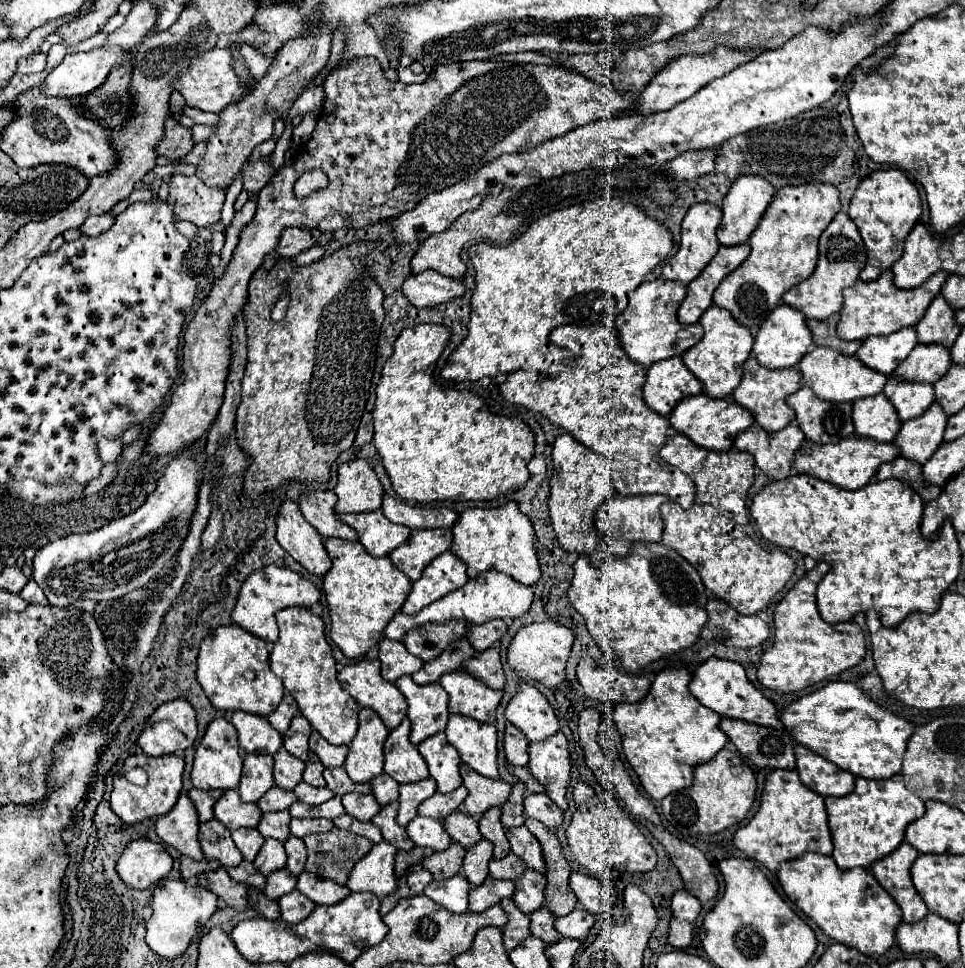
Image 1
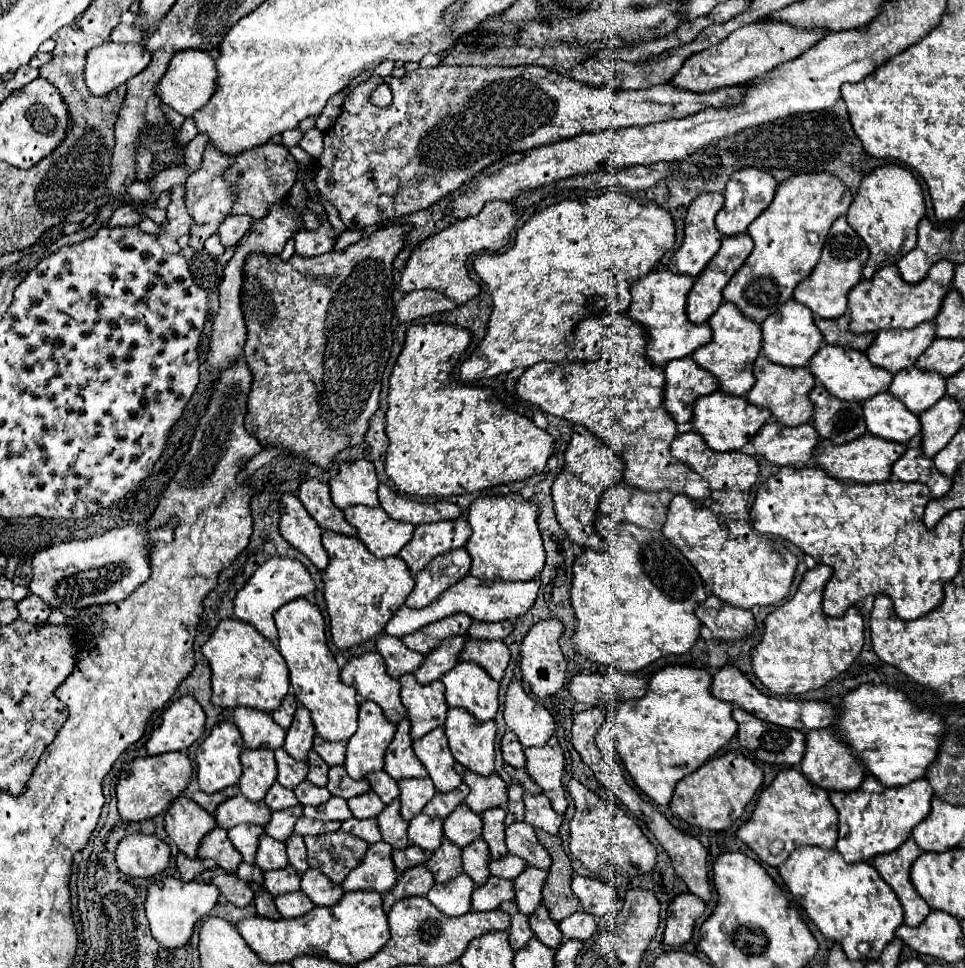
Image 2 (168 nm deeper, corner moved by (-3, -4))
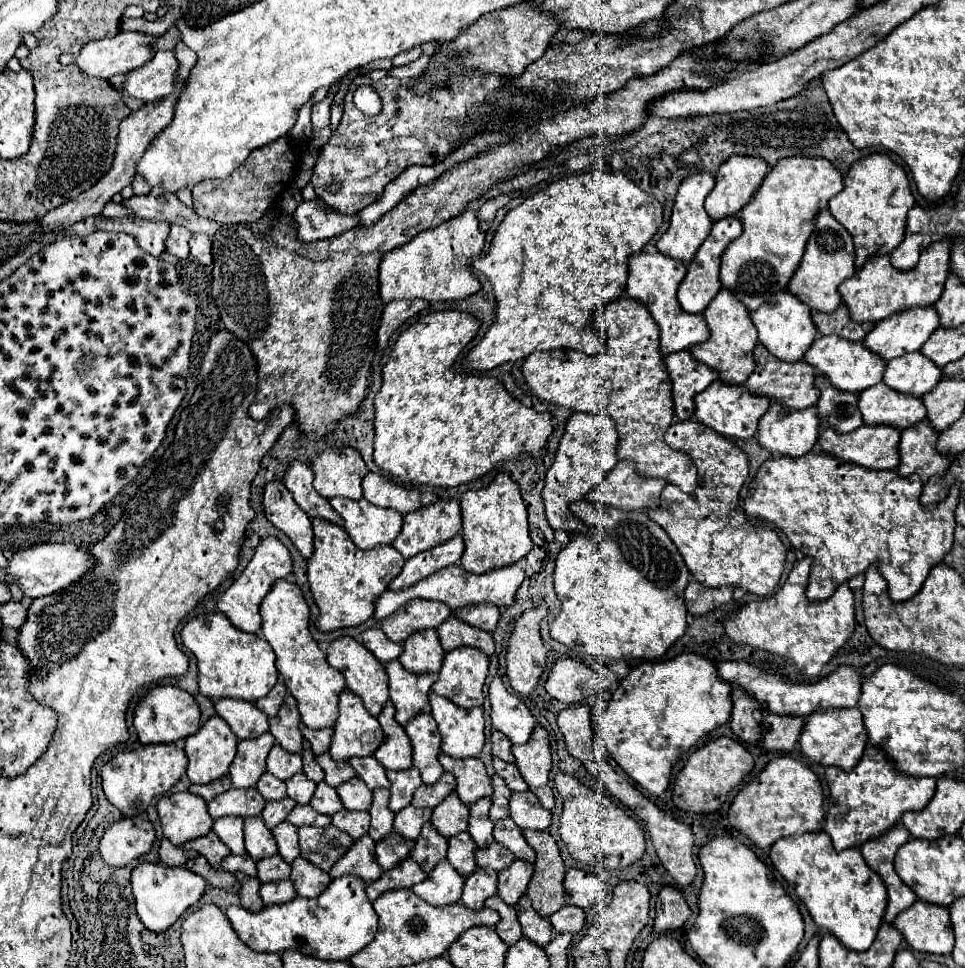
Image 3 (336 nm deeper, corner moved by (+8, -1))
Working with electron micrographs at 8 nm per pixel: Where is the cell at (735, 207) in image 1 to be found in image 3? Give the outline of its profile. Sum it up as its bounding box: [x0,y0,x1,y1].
[706,156,768,220]

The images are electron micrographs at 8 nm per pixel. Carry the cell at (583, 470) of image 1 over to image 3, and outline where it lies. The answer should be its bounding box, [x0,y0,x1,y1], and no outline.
[542,412,618,534]

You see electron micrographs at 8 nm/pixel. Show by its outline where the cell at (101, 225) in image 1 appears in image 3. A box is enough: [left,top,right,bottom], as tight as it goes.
[124,186,222,236]

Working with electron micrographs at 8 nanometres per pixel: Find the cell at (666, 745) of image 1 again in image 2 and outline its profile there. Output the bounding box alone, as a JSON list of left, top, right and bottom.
[613,665,737,805]

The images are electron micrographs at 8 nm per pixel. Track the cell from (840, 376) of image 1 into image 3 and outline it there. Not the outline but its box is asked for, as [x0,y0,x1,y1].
[804,336,886,392]

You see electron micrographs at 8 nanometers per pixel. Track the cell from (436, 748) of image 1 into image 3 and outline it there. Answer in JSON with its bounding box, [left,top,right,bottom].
[406,714,444,784]

